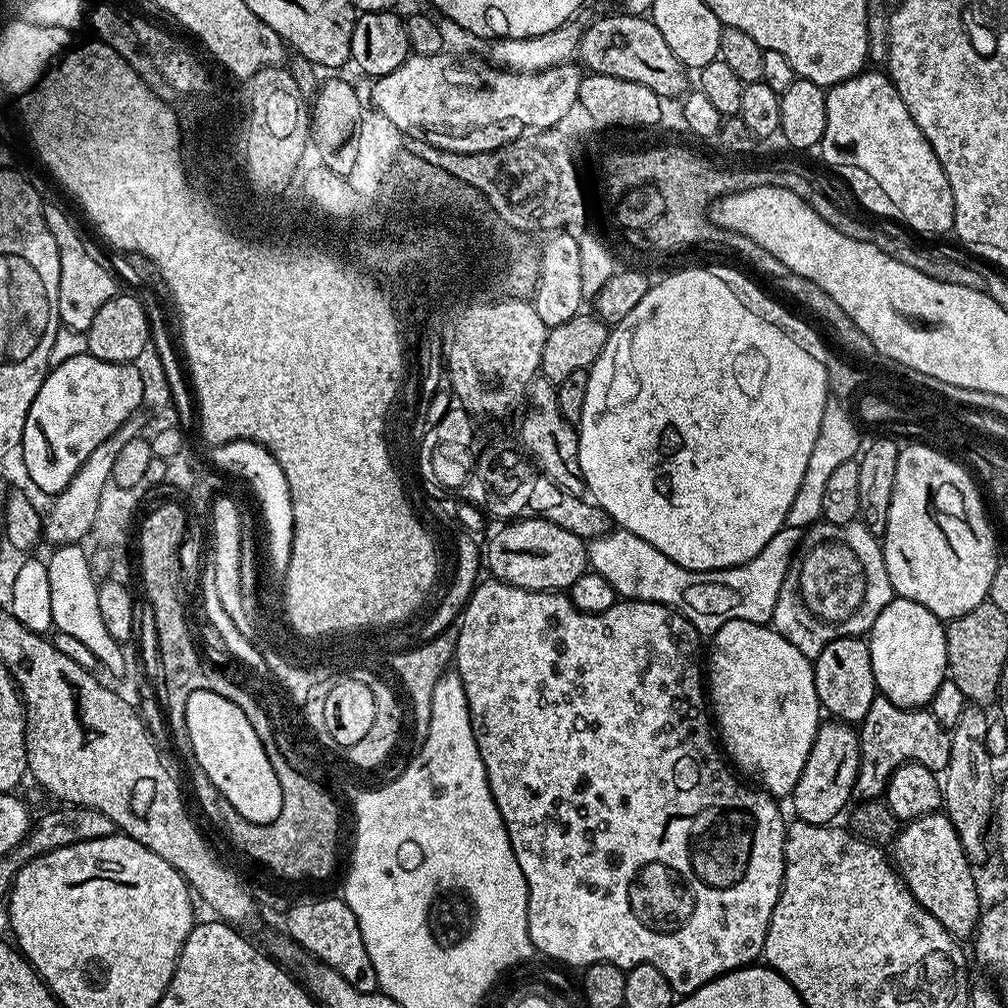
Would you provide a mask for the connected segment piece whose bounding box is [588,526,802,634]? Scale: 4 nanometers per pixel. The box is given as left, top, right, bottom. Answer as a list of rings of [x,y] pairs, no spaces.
[[[785,526],[762,546],[762,550],[758,550],[758,554],[754,554],[754,558],[750,558],[750,562],[733,568],[695,572],[678,566],[678,562],[666,558],[666,554],[650,546],[650,542],[623,530],[613,530],[588,544],[588,563],[591,571],[602,574],[602,578],[614,586],[617,597],[665,604],[667,608],[681,612],[697,632],[715,634],[731,620],[755,624],[771,621],[782,582],[786,582],[788,568],[801,544],[801,529]]]

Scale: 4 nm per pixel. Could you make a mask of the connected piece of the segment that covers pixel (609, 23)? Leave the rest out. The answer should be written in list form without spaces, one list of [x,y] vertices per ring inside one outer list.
[[[601,15],[589,25],[585,30],[585,36],[581,38],[579,63],[585,69],[588,67],[589,73],[597,72],[614,78],[626,78],[626,82],[642,82],[642,86],[650,86],[650,90],[654,90],[654,94],[662,98],[683,97],[689,87],[689,73],[683,62],[674,54],[674,50],[666,46],[666,38],[662,38],[658,26],[654,26],[654,22],[647,15],[619,15]]]

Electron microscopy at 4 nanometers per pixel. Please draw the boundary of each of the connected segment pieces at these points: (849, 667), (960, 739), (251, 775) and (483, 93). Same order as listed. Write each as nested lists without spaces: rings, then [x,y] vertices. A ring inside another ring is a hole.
[[[864,636],[834,638],[834,642],[830,642],[814,657],[812,673],[821,709],[829,717],[851,726],[859,725],[866,718],[866,710],[870,710],[870,702],[874,702],[878,689],[868,642]]]
[[[965,705],[958,722],[950,729],[950,762],[942,776],[944,813],[957,830],[969,861],[976,864],[986,854],[986,830],[991,829],[998,795],[998,782],[994,780],[994,759],[986,748],[986,734],[991,719],[985,712],[981,705]]]
[[[208,689],[190,694],[186,702],[187,747],[192,747],[195,767],[218,786],[218,790],[246,818],[246,822],[269,824],[282,814],[282,791],[274,766],[254,727],[250,726],[247,711],[237,701],[230,701]]]
[[[412,54],[398,70],[375,77],[372,100],[401,133],[412,134],[417,131],[415,128],[421,128],[421,133],[430,134],[426,132],[456,128],[460,120],[468,128],[484,128],[499,120],[517,120],[517,125],[525,128],[544,128],[558,122],[580,99],[582,72],[575,63],[556,65],[536,73],[505,71],[484,64],[467,68],[451,60],[448,54]]]

